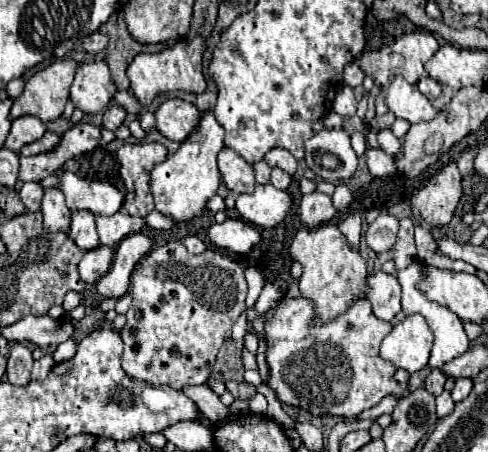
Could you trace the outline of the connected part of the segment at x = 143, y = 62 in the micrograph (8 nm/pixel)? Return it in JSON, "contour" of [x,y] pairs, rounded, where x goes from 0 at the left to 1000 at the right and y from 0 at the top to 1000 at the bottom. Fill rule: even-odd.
{"contour":[[[412,77],[400,86],[367,86],[355,104],[330,113],[330,117],[289,117],[281,122],[264,153],[264,179],[268,179],[268,206],[293,228],[305,232],[314,215],[330,201],[391,201],[391,206],[416,206],[424,197],[424,179],[416,175],[416,117],[424,108],[424,95]]]}

